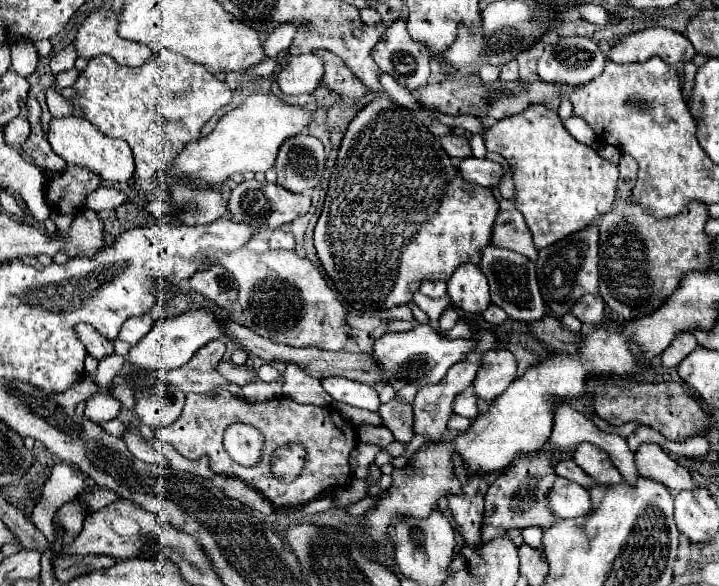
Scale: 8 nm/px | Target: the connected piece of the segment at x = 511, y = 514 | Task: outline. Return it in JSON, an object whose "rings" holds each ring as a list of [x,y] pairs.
{"rings":[[[548,450],[544,454],[532,454],[522,458],[514,466],[510,466],[504,474],[500,474],[486,492],[486,510],[484,510],[484,528],[482,528],[482,542],[490,542],[496,536],[502,536],[510,528],[528,528],[528,526],[542,526],[548,528],[554,524],[554,516],[546,508],[546,494],[552,488],[556,474],[548,458]]]}

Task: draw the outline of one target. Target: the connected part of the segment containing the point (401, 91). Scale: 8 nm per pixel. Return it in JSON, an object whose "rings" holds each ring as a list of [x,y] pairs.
{"rings":[[[380,72],[380,86],[382,86],[382,90],[384,90],[396,104],[406,106],[406,108],[412,108],[412,110],[420,108],[420,106],[416,104],[414,96],[412,96],[404,86],[400,86],[392,76],[388,76],[388,74],[384,74],[384,72]]]}

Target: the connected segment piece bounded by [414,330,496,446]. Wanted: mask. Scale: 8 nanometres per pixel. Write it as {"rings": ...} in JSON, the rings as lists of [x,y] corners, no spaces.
{"rings":[[[480,330],[480,334],[476,336],[476,340],[478,340],[476,350],[470,352],[470,354],[466,356],[466,360],[462,360],[460,364],[454,364],[454,366],[448,370],[448,374],[444,376],[444,380],[440,380],[440,384],[426,384],[426,386],[422,386],[422,388],[418,390],[418,394],[416,394],[416,400],[414,400],[414,434],[426,436],[426,446],[428,446],[428,444],[438,444],[438,442],[442,440],[442,436],[444,436],[444,432],[446,432],[446,424],[448,424],[448,420],[450,420],[450,416],[452,416],[454,398],[456,398],[460,392],[464,392],[464,390],[472,384],[472,380],[474,380],[474,376],[476,376],[476,370],[478,370],[478,366],[480,366],[482,354],[484,354],[486,350],[492,350],[492,346],[494,346],[494,342],[496,342],[496,338],[494,338],[494,334],[492,334],[490,330]]]}

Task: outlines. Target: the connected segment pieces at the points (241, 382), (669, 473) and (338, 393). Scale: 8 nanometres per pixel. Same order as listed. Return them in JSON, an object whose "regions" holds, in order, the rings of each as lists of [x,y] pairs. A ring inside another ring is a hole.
{"regions":[[[[222,360],[220,364],[218,364],[218,372],[228,380],[228,382],[234,382],[234,384],[238,384],[238,386],[246,386],[246,384],[250,384],[250,382],[254,382],[256,380],[256,372],[254,372],[254,368],[250,368],[250,366],[236,366],[234,362],[226,362],[226,360]]],[[[640,444],[640,448],[634,452],[634,462],[640,476],[658,480],[674,492],[694,488],[690,472],[672,460],[658,444]]],[[[324,378],[322,386],[334,400],[344,402],[348,406],[366,408],[366,410],[378,410],[380,406],[378,392],[362,382],[348,378]]]]}

